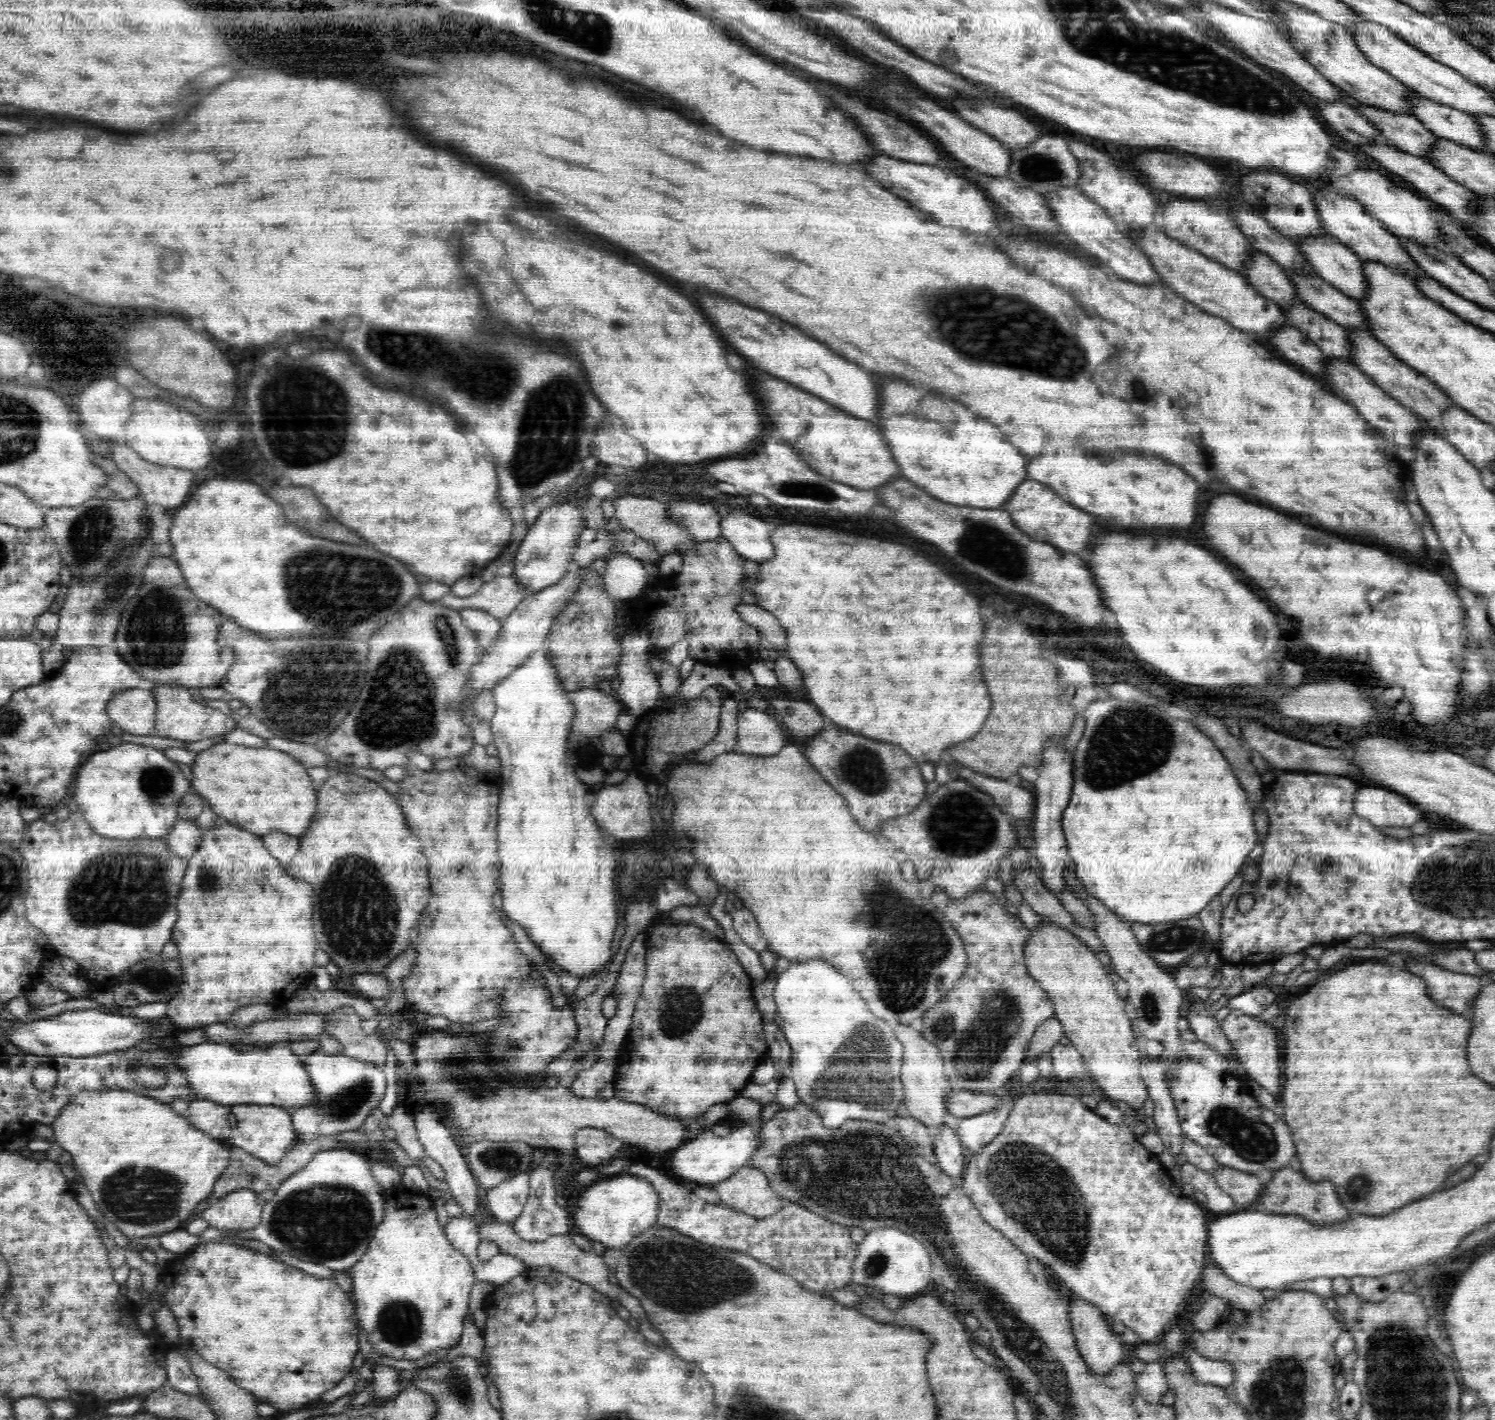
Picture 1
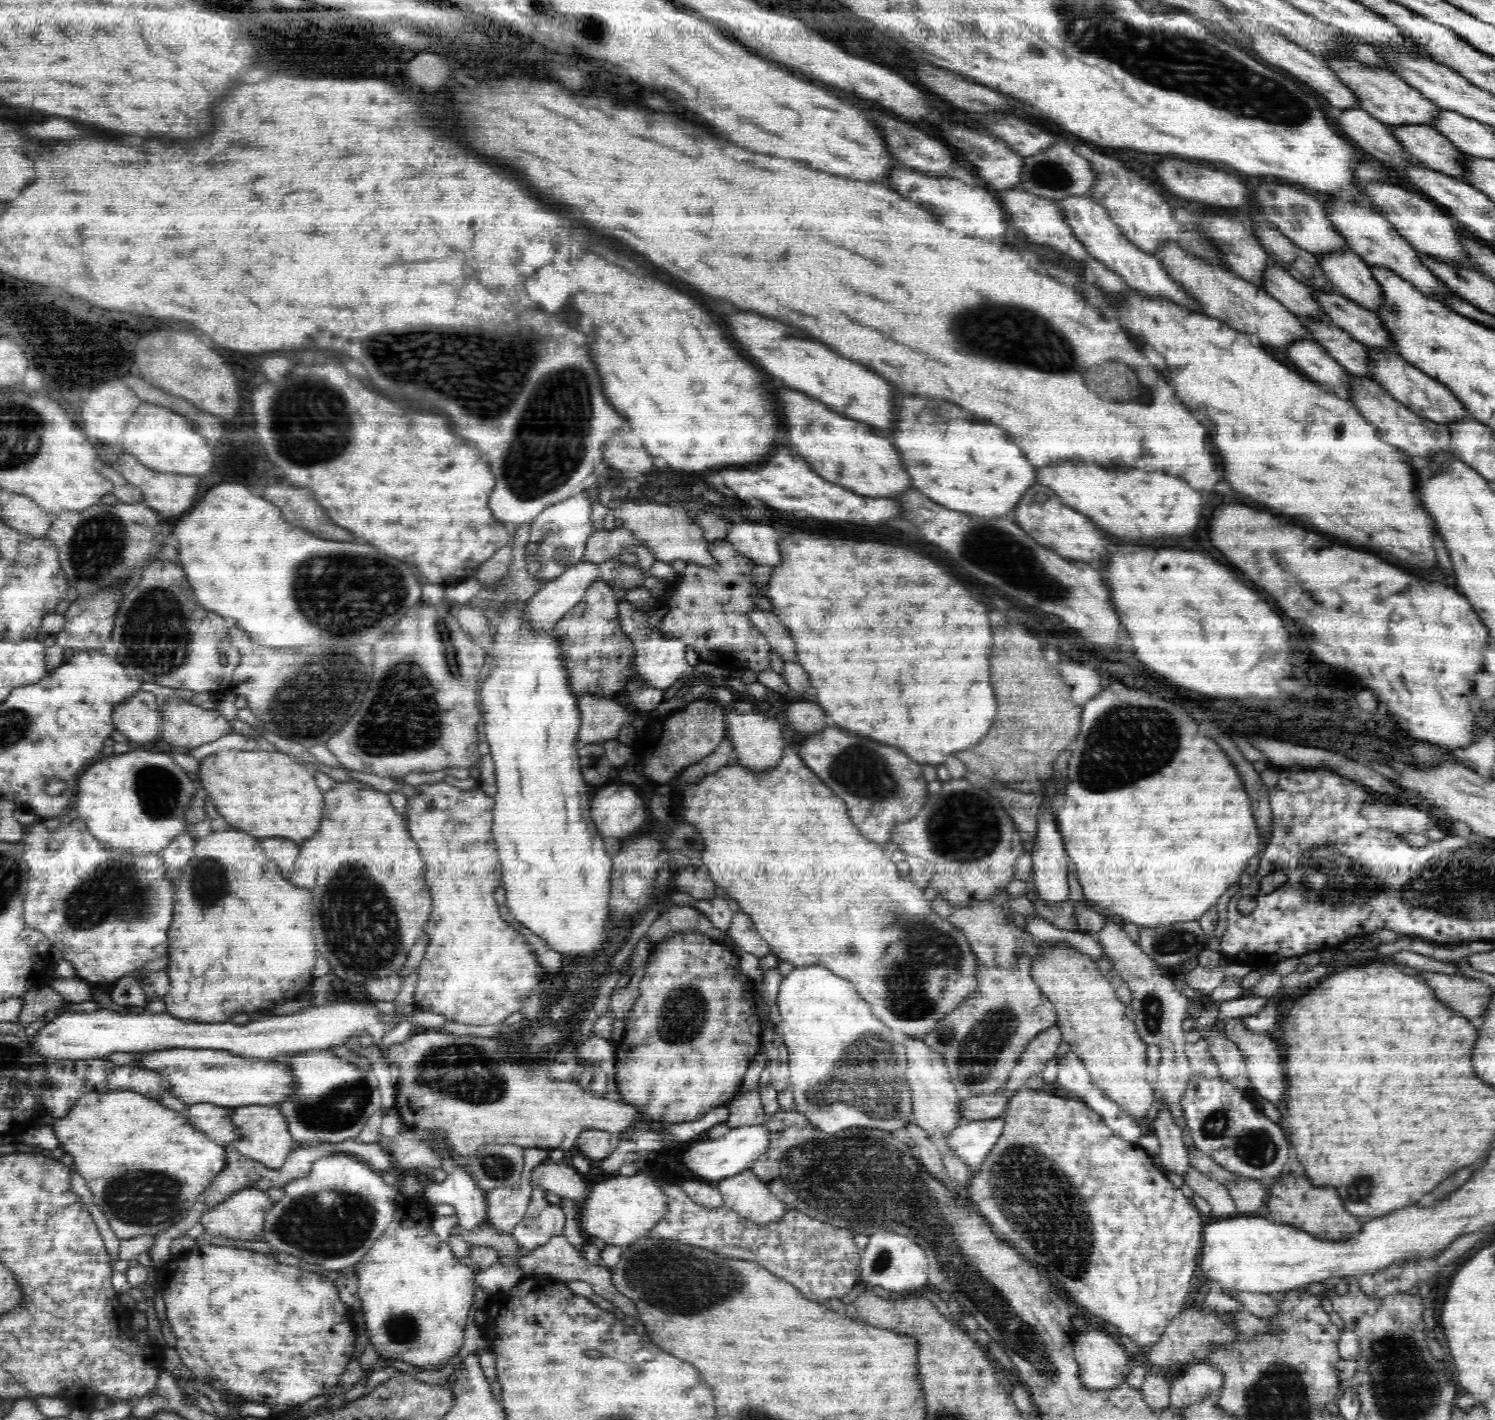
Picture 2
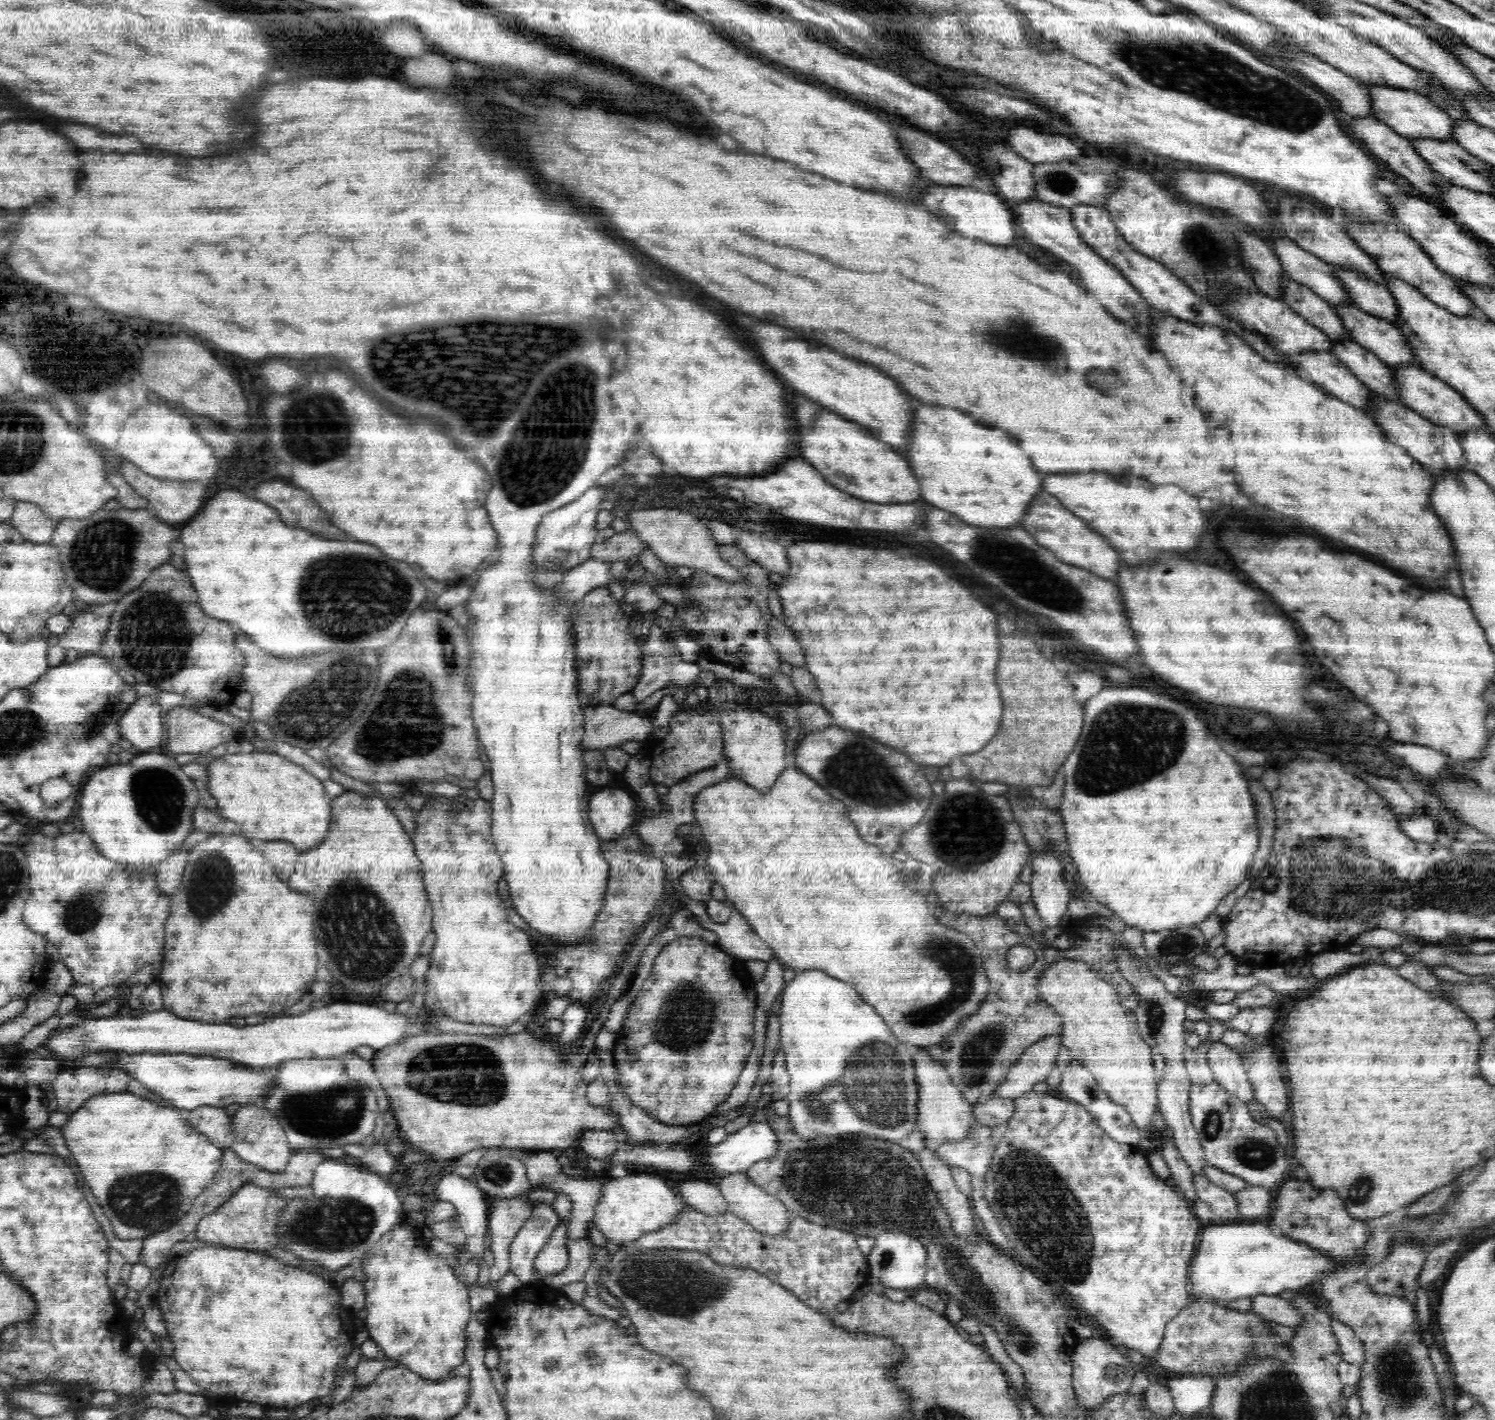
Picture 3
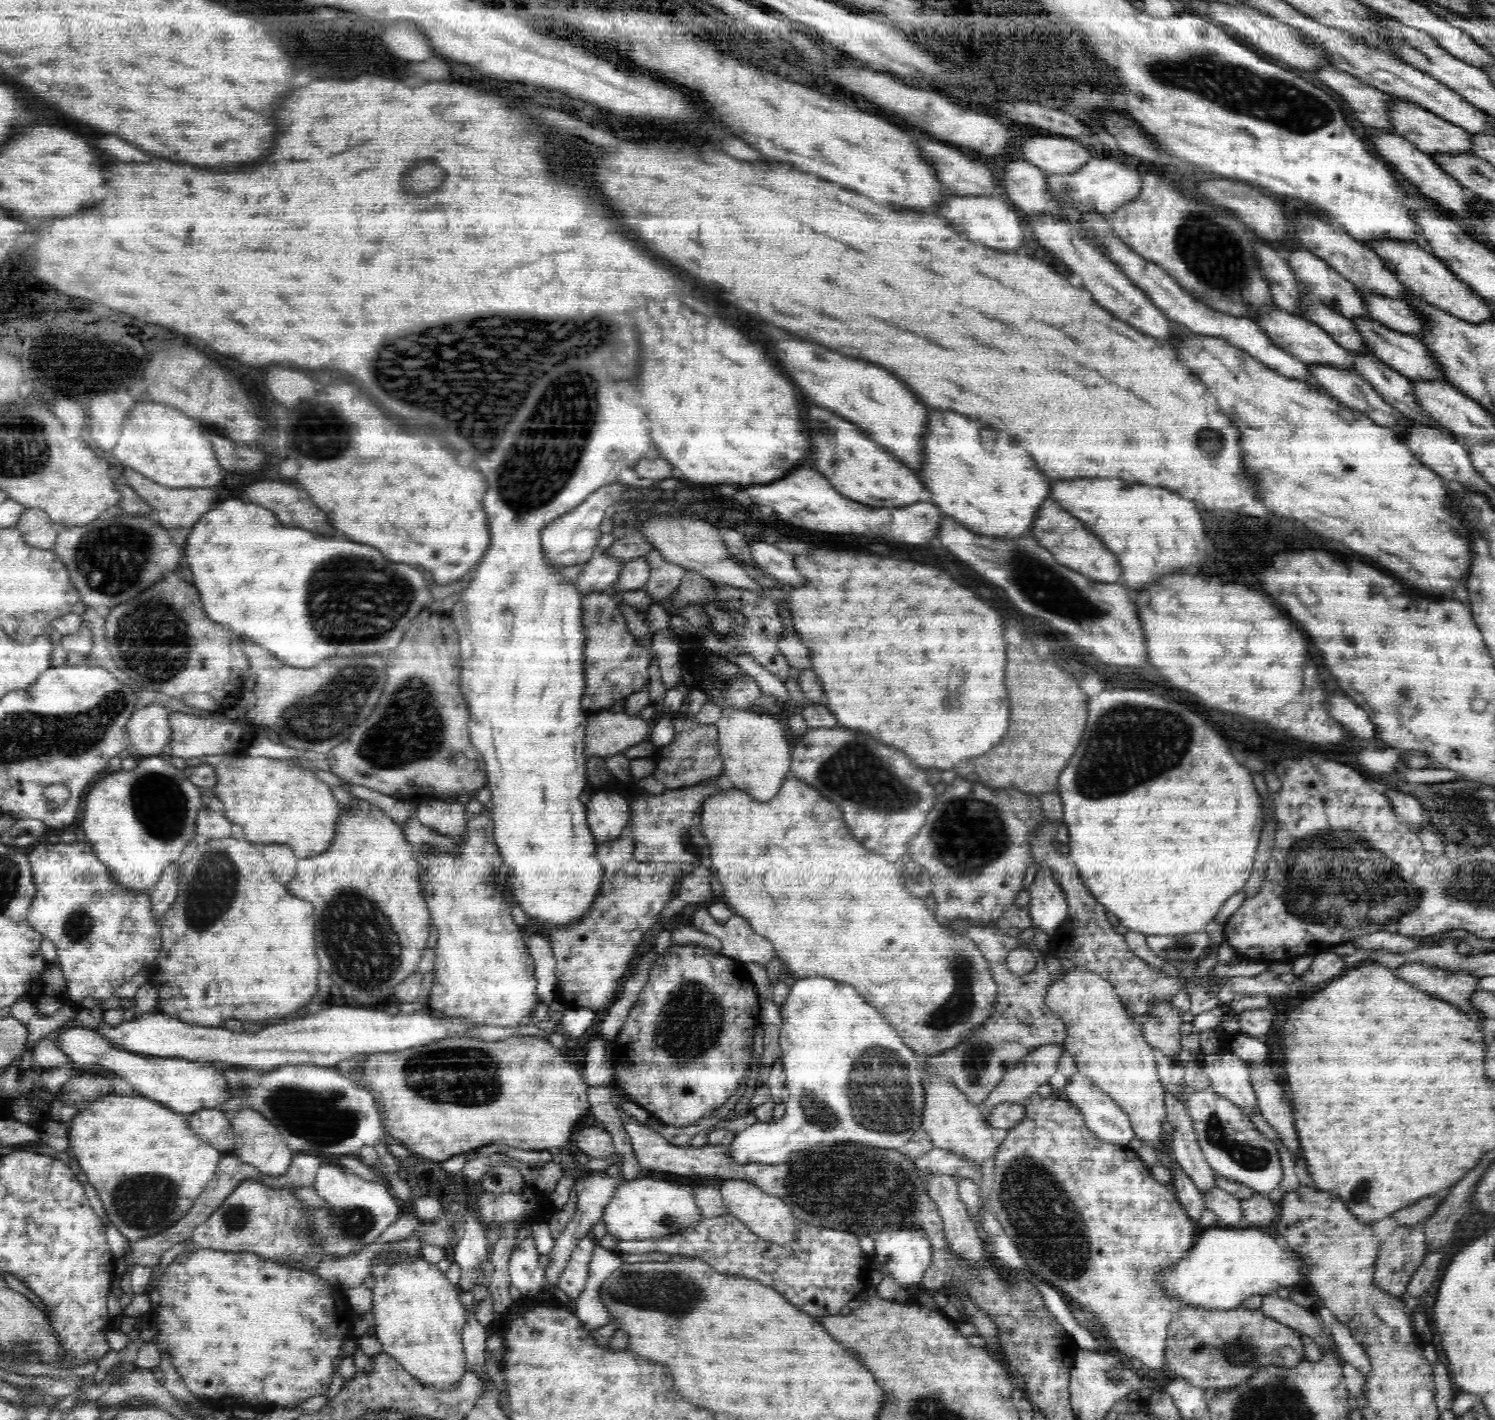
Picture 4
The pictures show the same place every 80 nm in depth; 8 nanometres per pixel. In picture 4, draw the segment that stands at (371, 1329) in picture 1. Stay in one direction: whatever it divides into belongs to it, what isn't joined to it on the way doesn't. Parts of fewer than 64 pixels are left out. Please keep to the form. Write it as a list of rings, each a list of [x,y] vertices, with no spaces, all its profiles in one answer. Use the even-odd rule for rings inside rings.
[[[382,1250],[378,1256],[374,1256],[370,1268],[370,1276],[375,1277],[375,1285],[372,1289],[370,1287],[372,1310],[369,1318],[370,1323],[375,1324],[374,1336],[380,1340],[384,1353],[397,1360],[422,1385],[428,1385],[436,1391],[452,1391],[467,1372],[463,1345],[467,1308],[460,1301],[465,1294],[459,1288],[456,1289],[443,1273],[443,1265],[428,1263],[421,1255],[408,1258],[403,1253],[397,1254],[396,1250]]]

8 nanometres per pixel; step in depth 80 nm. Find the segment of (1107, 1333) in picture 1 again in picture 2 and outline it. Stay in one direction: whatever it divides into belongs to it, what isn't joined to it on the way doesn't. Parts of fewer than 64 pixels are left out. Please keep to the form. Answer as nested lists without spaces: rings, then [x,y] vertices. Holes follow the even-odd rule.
[[[1100,1329],[1077,1332],[1073,1355],[1078,1367],[1080,1367],[1082,1389],[1086,1391],[1108,1391],[1127,1383],[1127,1377],[1131,1373],[1131,1368],[1128,1366],[1131,1357],[1124,1351],[1124,1346],[1116,1336],[1105,1334]]]

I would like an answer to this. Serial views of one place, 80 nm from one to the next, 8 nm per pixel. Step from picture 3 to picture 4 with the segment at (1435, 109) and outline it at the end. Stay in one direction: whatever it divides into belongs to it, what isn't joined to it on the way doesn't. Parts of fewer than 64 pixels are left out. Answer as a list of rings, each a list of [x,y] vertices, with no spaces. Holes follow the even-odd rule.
[[[1391,96],[1394,99],[1394,106],[1390,108],[1390,121],[1392,121],[1393,131],[1409,140],[1414,146],[1425,152],[1427,155],[1443,152],[1444,154],[1471,154],[1475,156],[1472,149],[1472,135],[1460,128],[1457,124],[1452,124],[1444,120],[1441,116],[1436,116],[1433,112],[1428,112],[1425,108],[1416,106],[1413,102],[1406,102]]]

